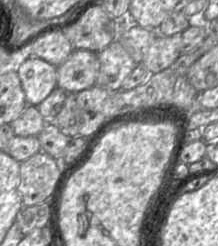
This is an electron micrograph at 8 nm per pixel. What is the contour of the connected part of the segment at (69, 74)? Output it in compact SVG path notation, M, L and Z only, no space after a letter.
M74 49L68 59L57 67L57 87L67 93L95 85L98 71L97 53Z

